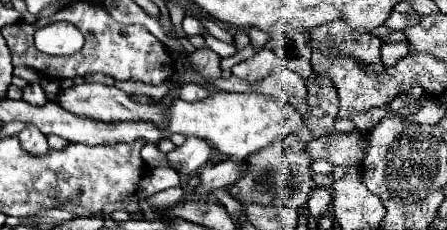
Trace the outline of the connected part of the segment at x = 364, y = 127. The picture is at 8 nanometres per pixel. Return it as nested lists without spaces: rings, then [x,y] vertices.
[[[369,109],[367,113],[351,113],[349,119],[355,123],[357,131],[369,131],[373,125],[377,125],[377,121],[381,121],[381,117],[385,117],[387,111],[385,109]]]

